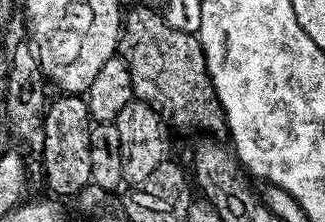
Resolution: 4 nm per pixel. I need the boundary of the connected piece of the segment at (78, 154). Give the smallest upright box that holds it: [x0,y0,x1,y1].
[39,95,91,198]

